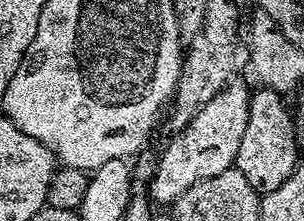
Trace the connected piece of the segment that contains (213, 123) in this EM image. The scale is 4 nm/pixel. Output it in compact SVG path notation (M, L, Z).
M231 81L203 109L191 117L185 130L178 131L173 140L165 147L165 152L157 159L157 169L153 172L153 180L149 183L149 198L154 204L172 205L177 198L191 185L199 181L207 181L207 177L219 177L228 167L234 166L239 153L239 144L243 141L243 129L247 129L247 113L249 112L250 88L245 88L238 81Z

